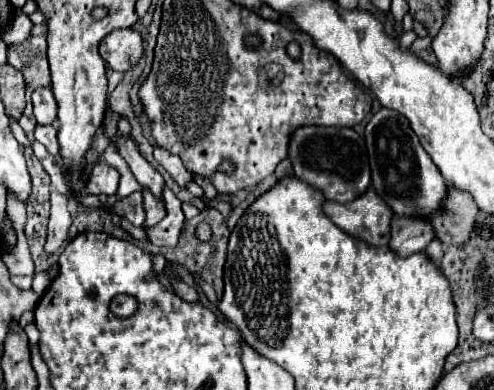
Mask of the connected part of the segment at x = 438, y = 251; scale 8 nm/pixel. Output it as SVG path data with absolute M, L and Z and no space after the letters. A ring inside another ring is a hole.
M432 240L432 242L430 242L430 246L426 248L426 254L428 254L428 258L430 258L436 266L440 266L440 260L442 260L442 254L444 254L442 244L440 244L438 240Z

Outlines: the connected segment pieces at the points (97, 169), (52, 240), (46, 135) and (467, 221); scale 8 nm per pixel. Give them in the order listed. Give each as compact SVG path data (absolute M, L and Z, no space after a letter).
M96 164L88 176L86 182L86 190L90 194L106 194L106 196L114 196L118 190L118 180L120 180L120 172L108 164Z
M52 194L50 202L52 202L52 212L50 212L50 222L48 222L48 238L44 246L46 254L54 254L62 248L68 236L68 228L72 224L70 212L66 208L68 198L62 194Z
M36 126L36 140L46 146L46 150L56 156L58 154L58 140L56 140L56 126Z
M448 184L448 188L450 194L446 200L446 210L434 216L432 228L442 244L464 246L472 234L472 224L478 216L478 208L472 196L458 192L456 188L452 188L452 184Z

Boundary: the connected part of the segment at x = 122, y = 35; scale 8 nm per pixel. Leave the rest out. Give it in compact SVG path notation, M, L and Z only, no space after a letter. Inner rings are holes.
M134 28L114 30L102 40L100 54L112 70L128 72L130 68L134 68L140 62L144 54L142 36Z

